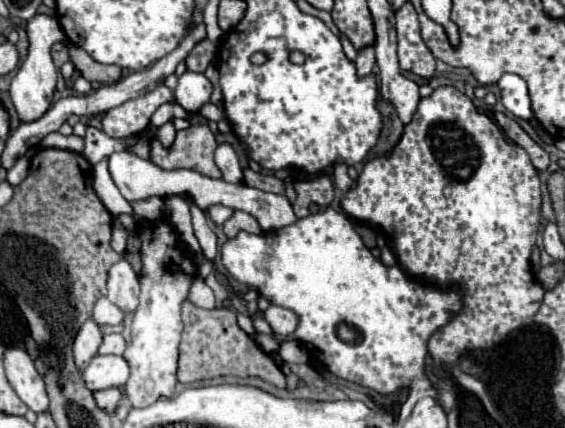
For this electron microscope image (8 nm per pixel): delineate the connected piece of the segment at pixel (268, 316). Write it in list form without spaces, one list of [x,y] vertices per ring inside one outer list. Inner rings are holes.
[[[271,304],[265,310],[265,320],[269,322],[269,326],[271,326],[271,330],[275,334],[283,334],[283,336],[291,334],[295,330],[295,326],[297,326],[297,316],[291,310],[275,306],[275,304]]]

